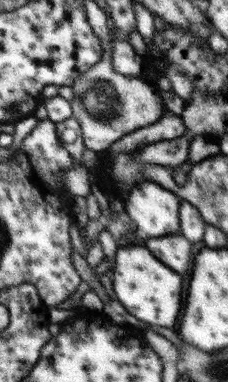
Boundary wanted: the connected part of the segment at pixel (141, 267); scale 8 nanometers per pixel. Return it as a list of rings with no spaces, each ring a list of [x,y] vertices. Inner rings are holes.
[[[118,247],[116,267],[114,267],[114,291],[118,301],[128,313],[138,317],[140,321],[148,321],[150,325],[172,327],[182,309],[182,289],[184,279],[162,265],[146,247]]]

